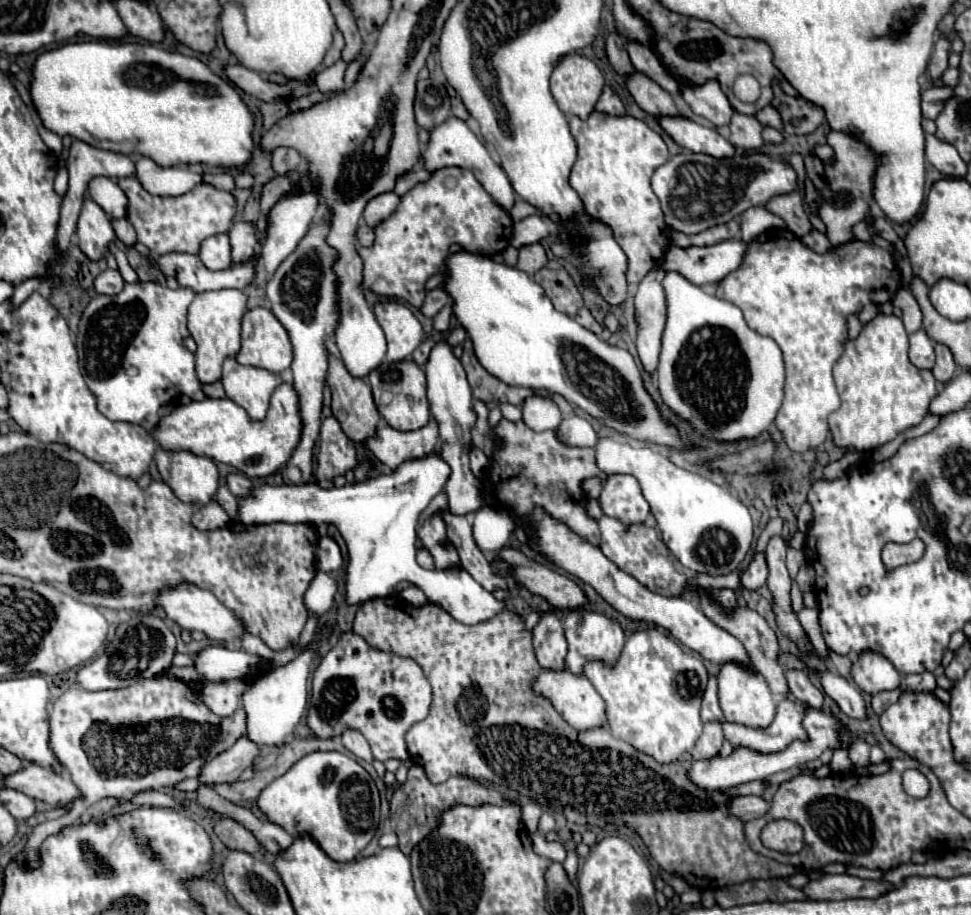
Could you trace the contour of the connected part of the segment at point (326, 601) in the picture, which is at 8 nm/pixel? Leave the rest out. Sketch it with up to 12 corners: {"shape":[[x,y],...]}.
{"shape":[[319,571],[305,605],[313,615],[325,615],[333,605],[337,581]]}

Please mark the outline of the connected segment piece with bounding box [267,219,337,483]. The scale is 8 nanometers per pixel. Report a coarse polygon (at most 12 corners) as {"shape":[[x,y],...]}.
{"shape":[[325,219],[267,283],[293,345],[303,437],[289,467],[311,479],[337,327],[337,253]]}

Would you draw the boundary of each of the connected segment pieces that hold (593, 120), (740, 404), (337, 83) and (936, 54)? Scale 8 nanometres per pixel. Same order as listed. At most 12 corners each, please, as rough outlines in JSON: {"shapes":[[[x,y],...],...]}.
{"shapes":[[[569,117],[569,183],[609,223],[637,283],[671,235],[653,171],[667,145],[645,121]],[[683,275],[663,277],[657,385],[717,441],[777,417],[779,345]],[[343,59],[315,75],[325,95],[345,89],[347,63]],[[939,39],[931,53],[929,77],[949,67],[949,41]]]}

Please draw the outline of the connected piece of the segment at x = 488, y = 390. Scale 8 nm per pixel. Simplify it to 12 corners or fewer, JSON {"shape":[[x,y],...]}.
{"shape":[[471,341],[463,345],[461,363],[473,399],[521,407],[531,395],[549,397],[499,381],[477,361]]}

